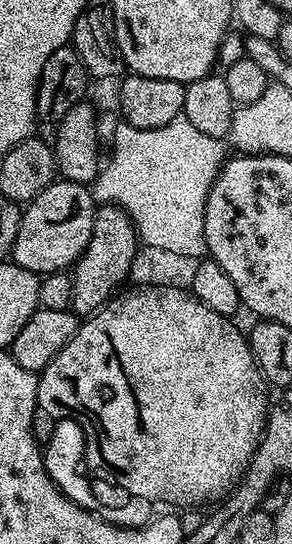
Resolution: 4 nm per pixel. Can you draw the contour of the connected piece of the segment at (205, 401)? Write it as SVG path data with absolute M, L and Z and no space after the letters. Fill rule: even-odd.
M142 284L130 287L130 292L122 291L114 295L92 316L82 319L77 326L77 333L51 358L51 362L39 373L37 382L37 406L42 413L53 416L57 420L74 420L85 435L85 464L90 469L102 472L105 476L117 480L121 488L126 488L133 496L141 500L158 500L161 504L178 504L178 509L192 509L194 505L205 506L208 500L220 501L237 487L251 458L255 454L257 444L265 433L265 422L271 407L271 399L265 393L267 381L255 358L251 354L246 333L240 332L233 325L234 321L223 314L215 314L199 298L195 298L192 291L183 288L168 288L162 284ZM105 444L117 444L117 452Z

